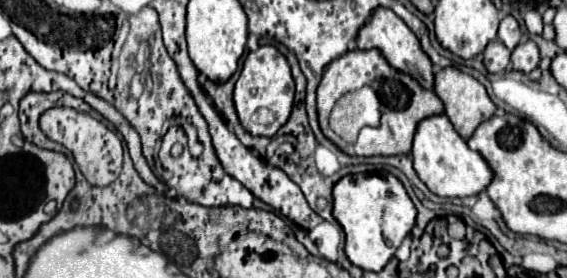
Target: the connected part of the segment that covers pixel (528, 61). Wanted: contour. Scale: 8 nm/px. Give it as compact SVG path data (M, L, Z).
M533 40L521 42L515 46L515 50L511 52L511 64L515 70L519 72L531 72L539 66L539 48Z

